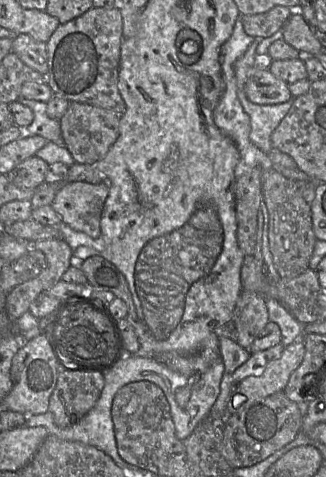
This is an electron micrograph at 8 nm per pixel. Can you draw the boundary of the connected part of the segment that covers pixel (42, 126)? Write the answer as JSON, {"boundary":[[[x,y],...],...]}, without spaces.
{"boundary":[[[20,97],[18,102],[31,108],[34,113],[30,125],[19,127],[22,137],[42,136],[56,145],[63,145],[60,123],[48,116],[46,103],[24,97]]]}

